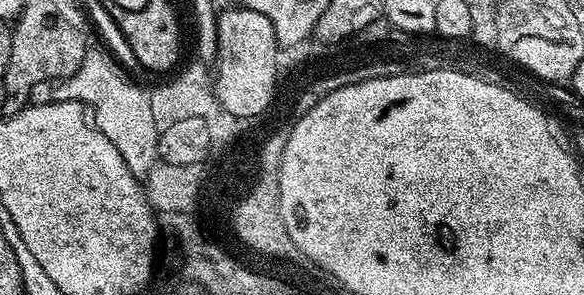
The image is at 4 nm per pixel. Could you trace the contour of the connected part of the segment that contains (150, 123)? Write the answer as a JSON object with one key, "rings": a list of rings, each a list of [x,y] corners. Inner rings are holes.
{"rings":[[[100,49],[87,50],[84,61],[76,73],[59,82],[60,101],[75,99],[78,103],[85,103],[92,109],[98,132],[124,157],[128,169],[134,175],[146,177],[154,165],[159,162],[158,136],[156,120],[152,117],[152,108],[149,105],[149,94],[143,92],[133,83],[131,76],[121,64],[111,55],[110,51]]]}

